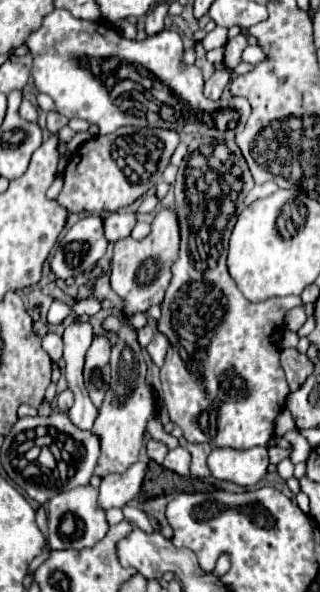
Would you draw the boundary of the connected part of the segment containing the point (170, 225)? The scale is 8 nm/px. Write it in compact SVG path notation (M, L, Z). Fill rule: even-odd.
M164 207L156 213L152 221L152 231L146 239L134 241L132 237L126 237L116 243L110 283L112 289L126 301L126 315L134 315L146 311L150 305L162 303L166 287L170 285L172 279L170 267L178 259L178 249L180 249L180 223L176 211L170 207Z

